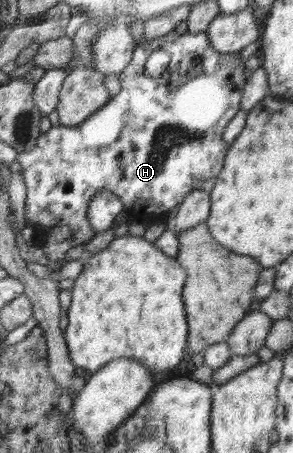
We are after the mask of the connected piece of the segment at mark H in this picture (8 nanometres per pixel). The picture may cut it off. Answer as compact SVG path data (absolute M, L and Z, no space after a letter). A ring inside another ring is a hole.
M179 29L169 32L166 36L154 38L149 42L145 42L136 46L132 55L132 60L127 68L120 73L121 92L111 97L108 104L105 104L100 110L94 113L87 120L74 127L66 127L59 125L51 127L48 131L41 133L41 136L36 140L36 145L33 150L29 152L18 153L18 160L21 164L20 174L23 177L23 182L26 185L26 209L25 218L28 226L34 228L34 244L43 250L43 254L47 256L51 262L61 262L65 260L67 250L79 246L79 244L86 244L95 234L89 234L90 222L87 220L86 212L89 201L96 195L100 189L109 189L115 196L121 199L124 204L124 214L127 214L134 220L141 222L147 228L153 224L163 222L167 218L167 214L175 205L180 205L187 195L190 194L193 184L199 180L216 179L219 172L223 169L225 164L225 157L228 147L224 145L222 134L224 132L224 122L234 113L240 110L241 98L243 89L248 78L245 78L245 63L241 61L239 53L219 53L209 45L209 40L206 32L192 34L186 29L180 31ZM155 50L164 50L171 58L167 69L160 78L145 77L145 64L150 55Z

